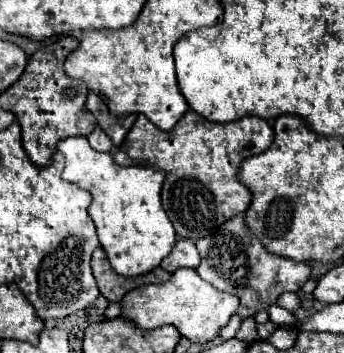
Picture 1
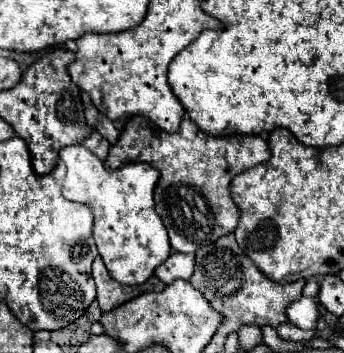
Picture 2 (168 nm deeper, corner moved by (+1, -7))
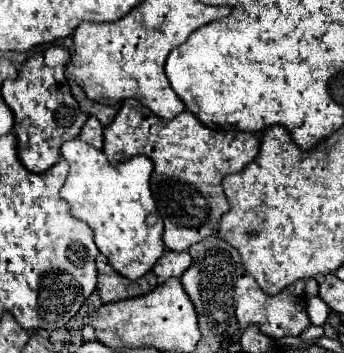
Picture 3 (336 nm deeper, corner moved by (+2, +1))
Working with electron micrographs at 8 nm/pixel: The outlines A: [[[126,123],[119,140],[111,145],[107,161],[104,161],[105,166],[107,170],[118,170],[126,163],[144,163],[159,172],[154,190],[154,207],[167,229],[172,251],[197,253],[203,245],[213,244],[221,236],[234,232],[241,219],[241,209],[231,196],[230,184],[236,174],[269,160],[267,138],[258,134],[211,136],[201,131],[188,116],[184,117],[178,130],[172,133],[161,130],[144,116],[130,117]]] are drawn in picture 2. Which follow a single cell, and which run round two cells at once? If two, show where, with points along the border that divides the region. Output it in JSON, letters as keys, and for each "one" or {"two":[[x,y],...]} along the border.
{"A":"one"}

